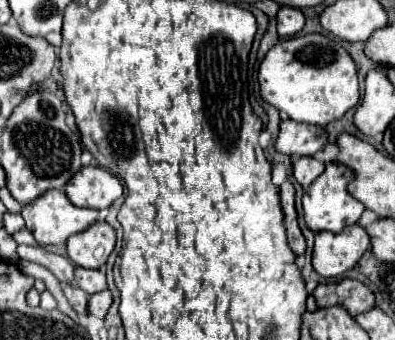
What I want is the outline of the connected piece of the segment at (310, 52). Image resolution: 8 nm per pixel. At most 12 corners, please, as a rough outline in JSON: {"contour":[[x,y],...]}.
{"contour":[[322,33],[280,39],[262,97],[328,125],[360,101],[352,57]]}

